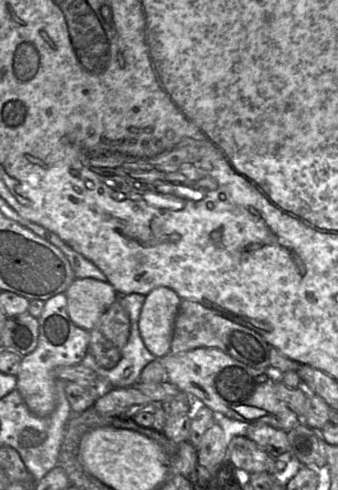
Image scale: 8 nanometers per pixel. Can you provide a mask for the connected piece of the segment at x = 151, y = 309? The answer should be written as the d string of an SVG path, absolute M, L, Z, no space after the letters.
M168 287L154 288L145 296L138 328L144 345L156 359L170 353L180 301L177 293Z

